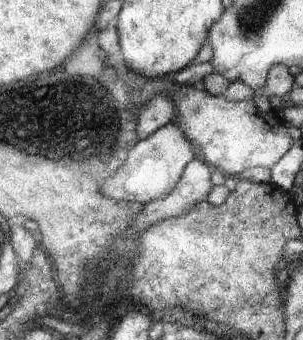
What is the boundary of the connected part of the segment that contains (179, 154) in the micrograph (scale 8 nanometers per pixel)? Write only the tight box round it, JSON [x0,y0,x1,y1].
[101,121,195,205]

